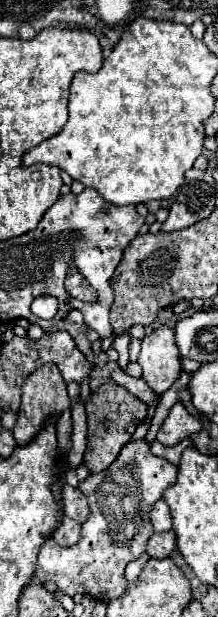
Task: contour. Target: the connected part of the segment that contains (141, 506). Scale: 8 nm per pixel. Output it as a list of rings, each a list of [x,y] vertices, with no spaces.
[[[143,438],[127,442],[109,468],[79,482],[91,508],[89,518],[81,526],[81,538],[71,548],[63,548],[47,538],[39,552],[35,580],[41,584],[53,582],[67,596],[89,594],[97,600],[119,598],[127,588],[123,576],[125,566],[145,554],[145,546],[153,534],[149,512],[163,492],[175,484],[175,478],[177,466],[153,456]]]

